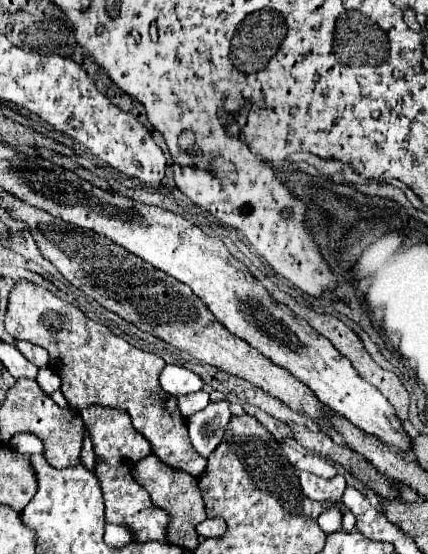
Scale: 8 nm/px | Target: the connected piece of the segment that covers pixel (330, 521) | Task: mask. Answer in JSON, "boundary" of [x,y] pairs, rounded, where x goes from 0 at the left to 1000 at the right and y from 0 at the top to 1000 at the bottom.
{"boundary":[[[790,915],[762,922],[748,930],[743,948],[757,955],[757,962],[785,962],[799,955],[799,922]]]}

